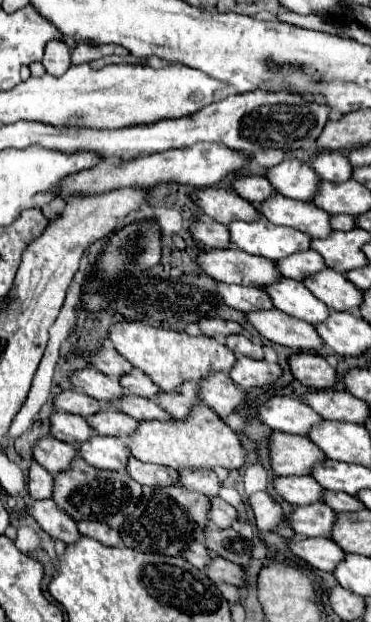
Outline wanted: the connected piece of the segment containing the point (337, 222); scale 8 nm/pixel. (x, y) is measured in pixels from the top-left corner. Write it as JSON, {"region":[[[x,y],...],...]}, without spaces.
{"region":[[[333,215],[331,225],[337,231],[351,231],[351,229],[355,229],[355,217],[353,215]]]}

